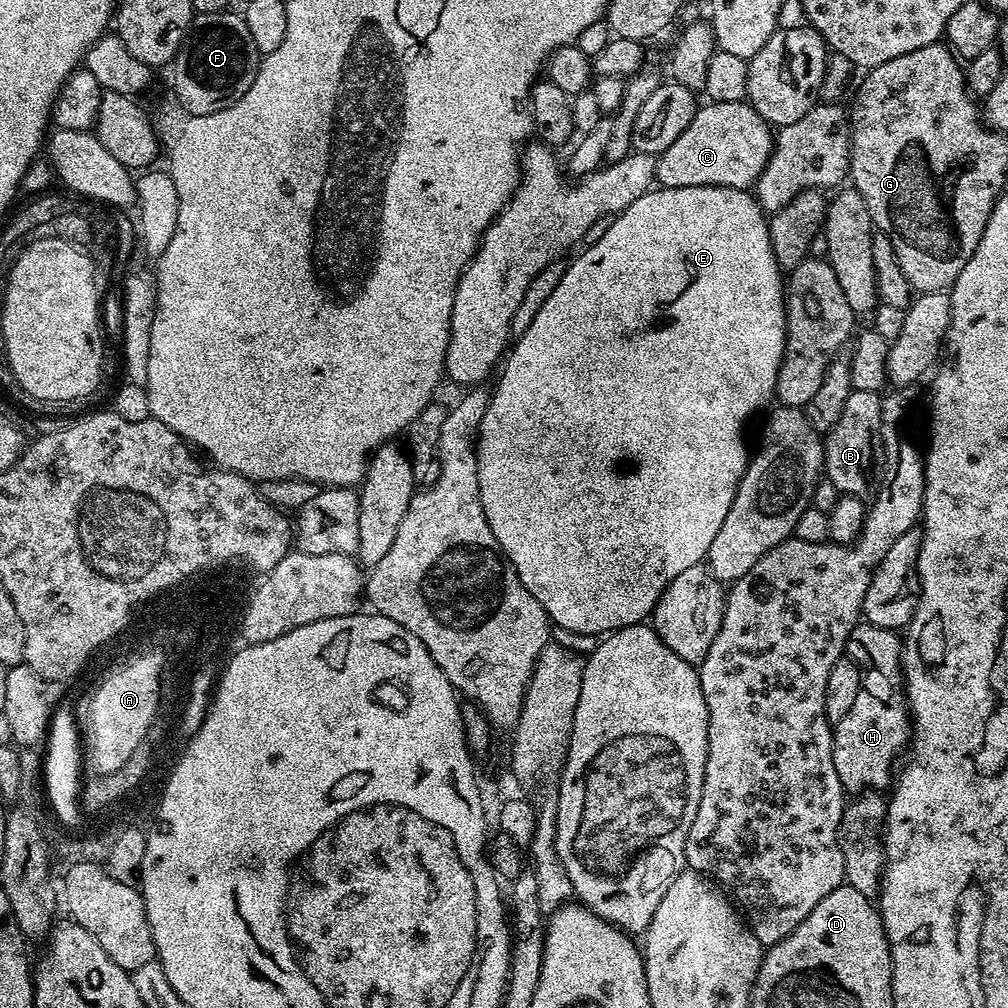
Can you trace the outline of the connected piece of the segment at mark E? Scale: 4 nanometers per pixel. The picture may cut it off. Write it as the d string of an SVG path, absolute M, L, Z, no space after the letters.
M682 186L681 188L653 187L652 191L642 194L638 202L630 202L626 210L622 210L615 217L612 227L594 245L583 249L584 253L571 265L565 267L558 286L554 286L554 294L546 298L542 310L538 310L534 322L526 326L521 336L515 337L502 367L499 369L500 381L496 389L491 389L488 398L488 409L480 423L480 431L476 438L476 457L478 458L478 486L482 498L482 510L486 514L486 522L490 522L490 530L498 542L498 546L504 551L504 557L511 562L522 586L538 598L542 610L546 610L549 621L568 632L577 632L580 636L603 637L610 632L617 632L620 628L643 624L656 611L656 603L662 598L662 594L682 574L682 570L690 570L690 566L701 563L707 557L710 550L710 542L718 535L722 521L726 514L730 514L730 506L734 502L734 494L738 490L741 478L744 477L744 469L748 467L750 448L744 445L744 423L763 406L769 399L773 399L776 390L776 379L780 363L784 357L784 331L786 330L786 314L784 313L784 301L786 299L786 280L782 270L774 258L774 250L768 233L769 217L766 215L760 203L756 201L751 191L743 188L727 188L726 186Z

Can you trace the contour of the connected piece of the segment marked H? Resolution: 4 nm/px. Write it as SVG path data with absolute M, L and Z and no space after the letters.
M861 622L850 634L846 655L860 668L860 689L854 706L850 706L850 714L834 725L834 770L838 770L845 793L884 790L893 783L896 755L909 747L912 738L912 722L904 695L902 640L893 629Z

